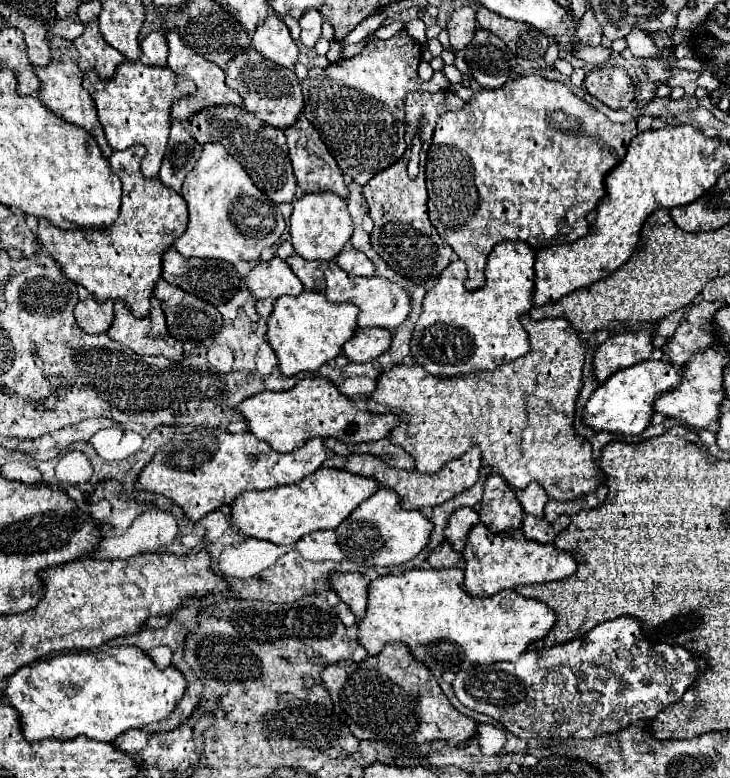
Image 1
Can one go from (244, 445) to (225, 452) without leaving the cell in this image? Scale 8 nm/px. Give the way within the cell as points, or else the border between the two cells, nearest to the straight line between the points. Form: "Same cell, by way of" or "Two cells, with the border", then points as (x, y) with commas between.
Same cell, by way of (231, 445)

